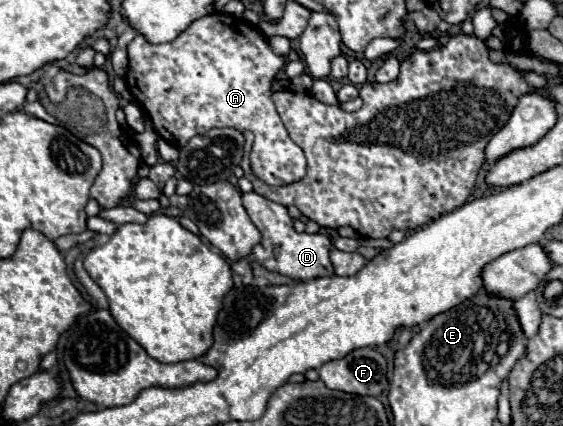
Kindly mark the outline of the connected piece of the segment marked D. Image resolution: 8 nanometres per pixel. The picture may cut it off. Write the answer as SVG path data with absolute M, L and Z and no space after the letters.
M256 192L242 194L242 204L250 220L262 234L262 240L250 252L252 260L256 260L260 266L264 266L270 272L280 272L292 280L312 280L312 278L334 274L334 268L330 262L332 242L326 234L306 234L306 232L298 234L292 226L292 218L286 212L286 206L272 202Z

